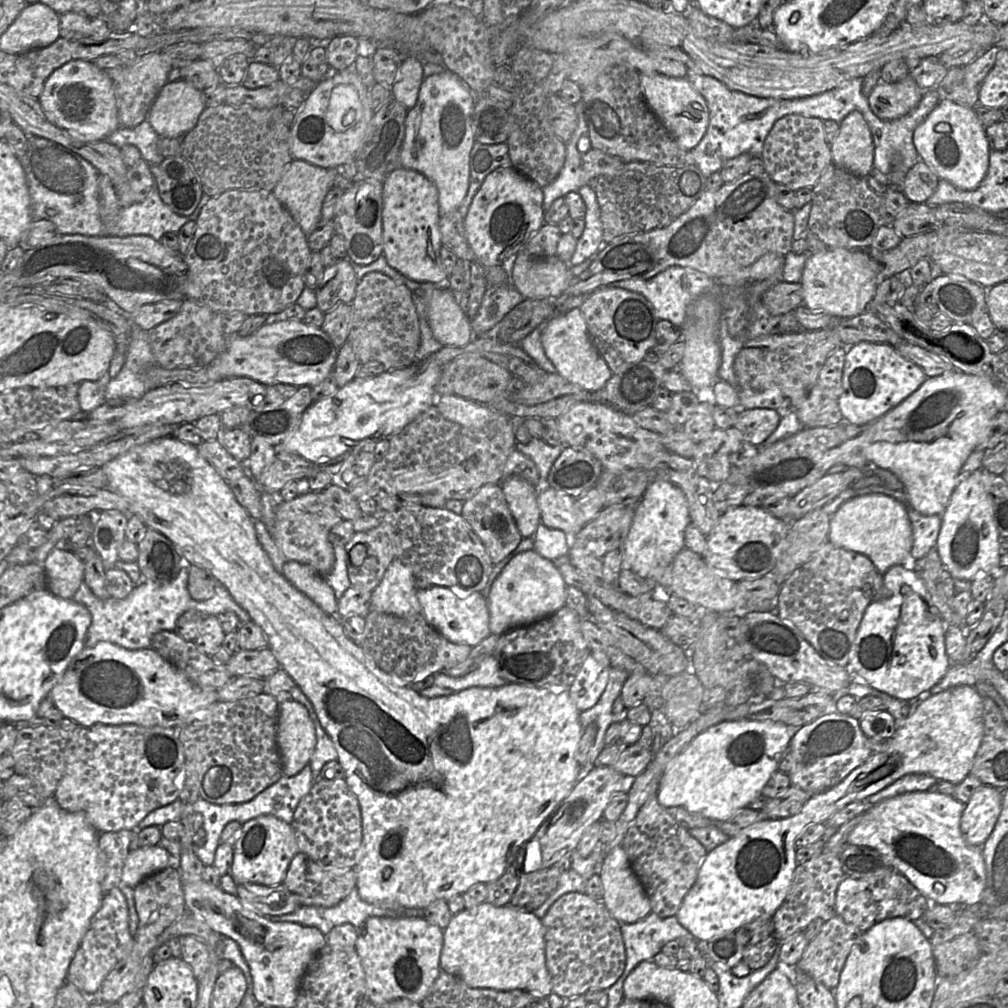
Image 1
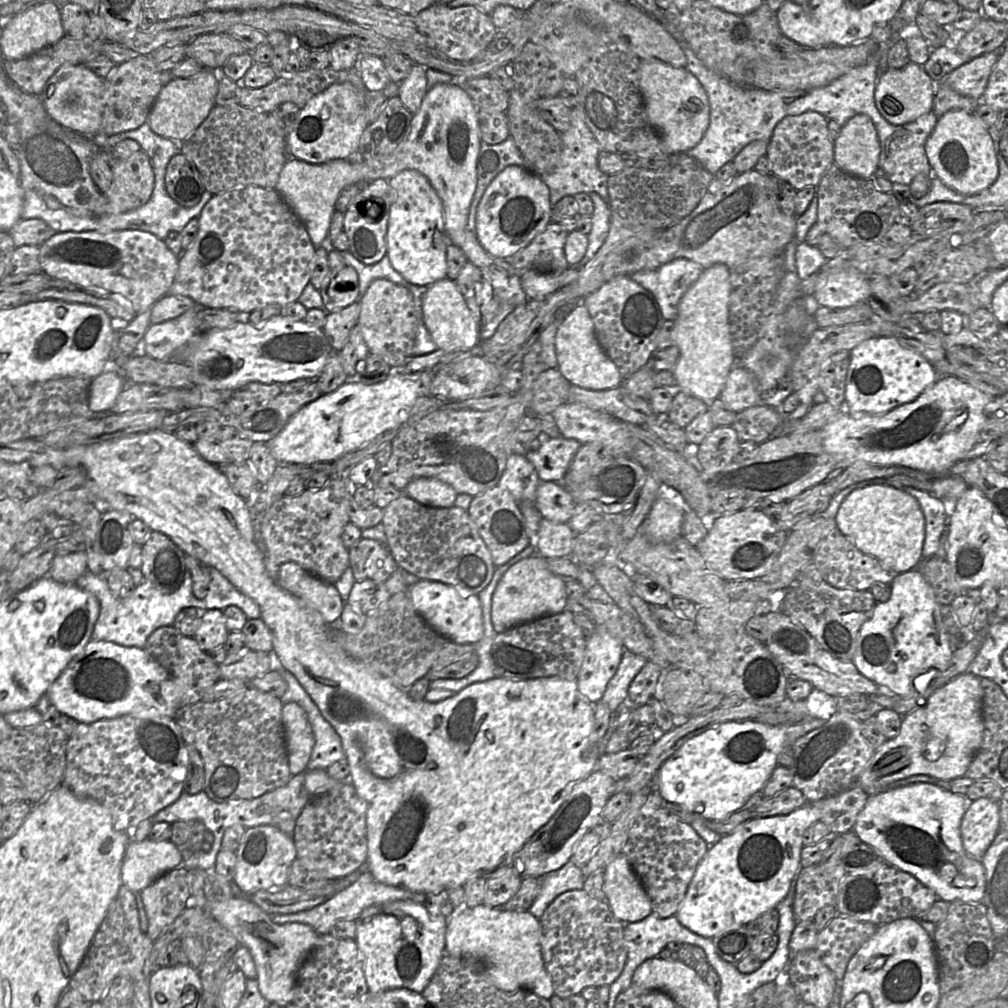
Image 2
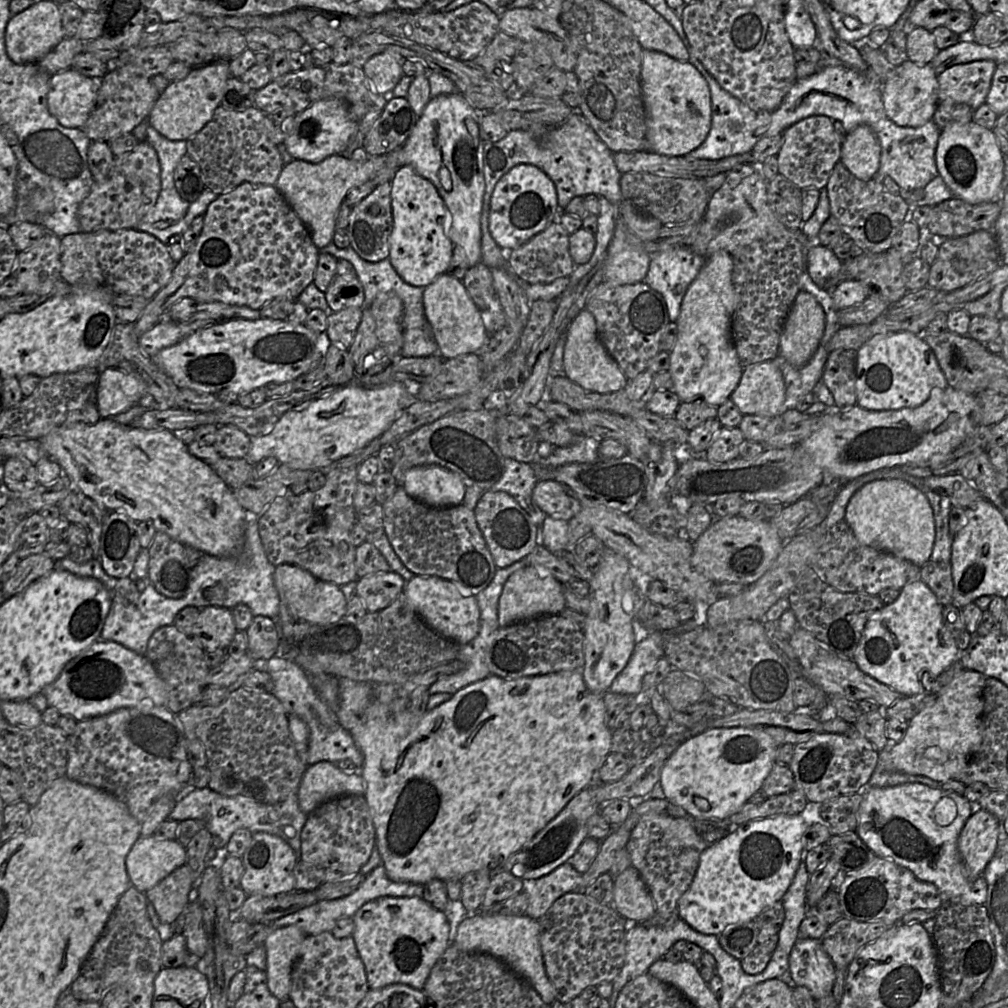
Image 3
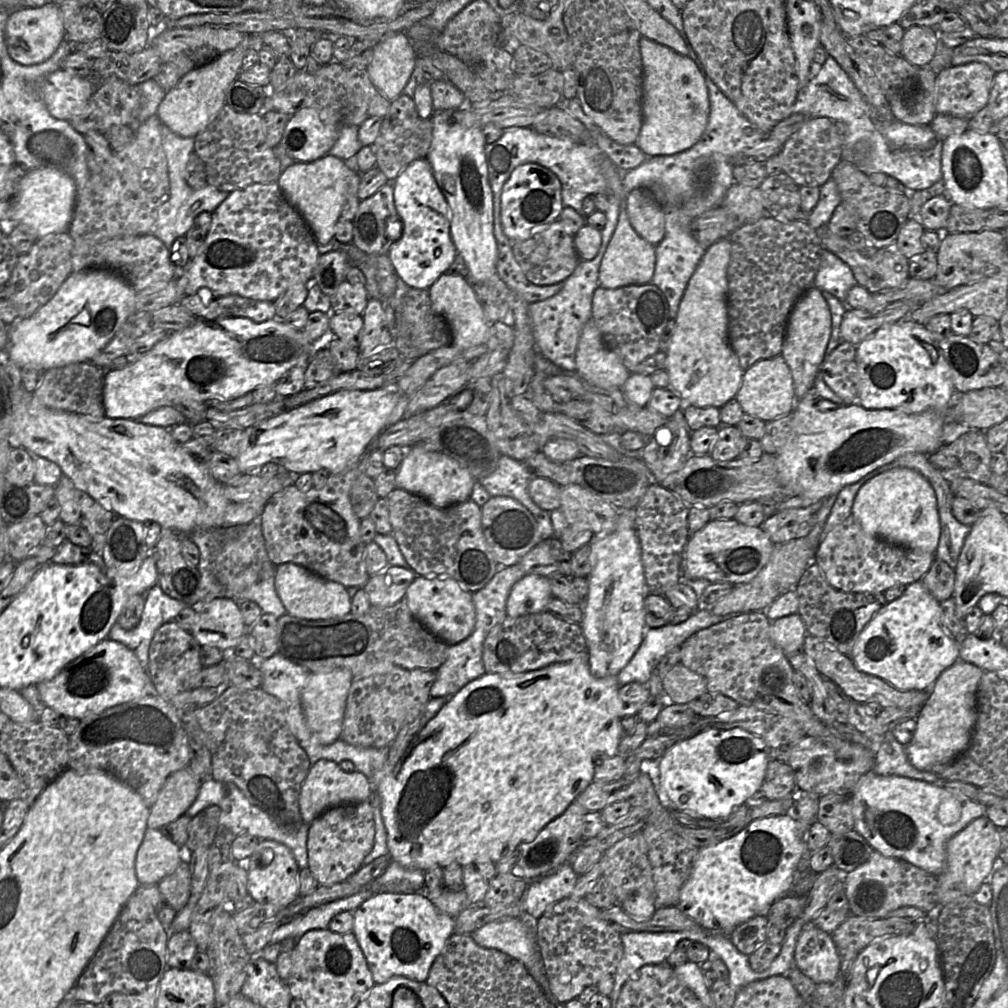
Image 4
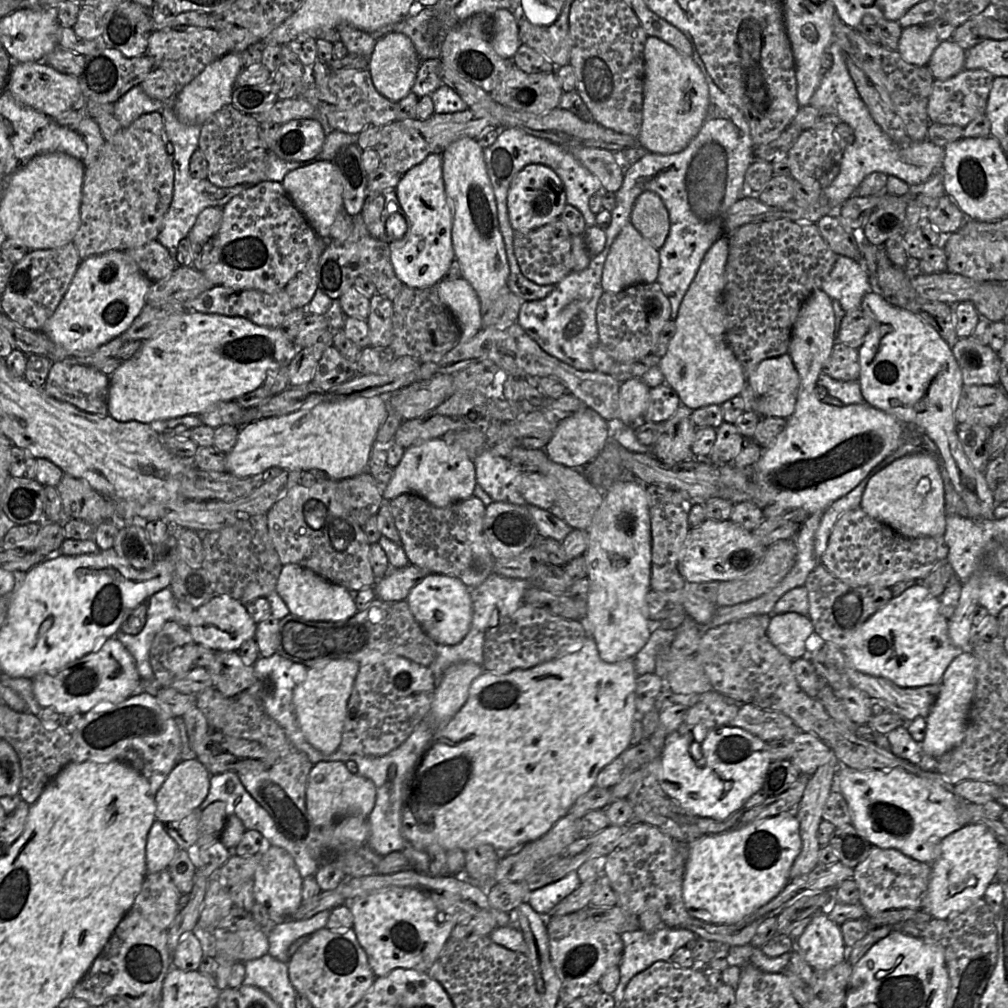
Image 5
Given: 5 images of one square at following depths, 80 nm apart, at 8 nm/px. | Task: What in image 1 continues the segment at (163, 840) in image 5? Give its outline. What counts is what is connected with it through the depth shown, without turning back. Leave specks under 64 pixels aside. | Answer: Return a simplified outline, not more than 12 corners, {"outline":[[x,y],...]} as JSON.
{"outline":[[161,844],[129,852],[121,882],[134,888],[173,865]]}

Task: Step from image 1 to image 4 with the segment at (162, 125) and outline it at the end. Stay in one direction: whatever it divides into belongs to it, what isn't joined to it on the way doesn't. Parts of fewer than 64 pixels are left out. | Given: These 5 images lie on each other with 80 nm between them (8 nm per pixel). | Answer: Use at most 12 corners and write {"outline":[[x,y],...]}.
{"outline":[[262,34],[187,72],[156,113],[195,137],[225,105],[247,50]]}

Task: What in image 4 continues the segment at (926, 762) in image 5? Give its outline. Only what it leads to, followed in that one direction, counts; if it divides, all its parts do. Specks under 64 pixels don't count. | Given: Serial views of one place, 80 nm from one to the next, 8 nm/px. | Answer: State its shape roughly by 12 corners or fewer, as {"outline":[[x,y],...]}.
{"outline":[[886,732],[873,771],[935,784],[939,774],[916,769],[906,747]]}

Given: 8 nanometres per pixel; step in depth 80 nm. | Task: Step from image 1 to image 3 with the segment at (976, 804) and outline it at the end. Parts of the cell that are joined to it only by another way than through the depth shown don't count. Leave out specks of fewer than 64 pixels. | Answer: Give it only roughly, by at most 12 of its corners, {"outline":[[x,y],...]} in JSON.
{"outline":[[976,807],[958,839],[970,879],[997,853],[1001,822]]}

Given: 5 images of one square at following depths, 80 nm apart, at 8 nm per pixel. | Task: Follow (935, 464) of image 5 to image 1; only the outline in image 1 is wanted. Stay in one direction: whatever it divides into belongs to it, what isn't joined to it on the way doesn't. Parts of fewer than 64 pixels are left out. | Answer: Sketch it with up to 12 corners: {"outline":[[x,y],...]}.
{"outline":[[855,497],[831,516],[828,541],[881,573],[910,560],[907,507]]}

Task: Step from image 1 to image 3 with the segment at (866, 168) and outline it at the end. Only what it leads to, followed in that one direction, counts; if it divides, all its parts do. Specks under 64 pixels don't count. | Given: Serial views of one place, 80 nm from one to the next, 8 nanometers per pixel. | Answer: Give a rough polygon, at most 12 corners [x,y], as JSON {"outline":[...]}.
{"outline":[[859,125],[842,142],[840,161],[857,178],[873,179],[881,148]]}

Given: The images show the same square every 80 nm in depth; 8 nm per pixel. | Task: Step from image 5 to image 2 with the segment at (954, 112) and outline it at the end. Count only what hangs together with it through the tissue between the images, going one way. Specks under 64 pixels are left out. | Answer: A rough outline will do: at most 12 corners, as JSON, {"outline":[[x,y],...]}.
{"outline":[[998,51],[975,57],[943,83],[981,101]]}

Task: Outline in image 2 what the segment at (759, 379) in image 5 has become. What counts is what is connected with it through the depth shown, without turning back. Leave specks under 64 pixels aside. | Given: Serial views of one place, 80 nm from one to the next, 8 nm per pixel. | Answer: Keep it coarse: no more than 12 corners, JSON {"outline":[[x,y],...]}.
{"outline":[[733,367],[718,399],[736,413],[759,405],[757,378]]}

